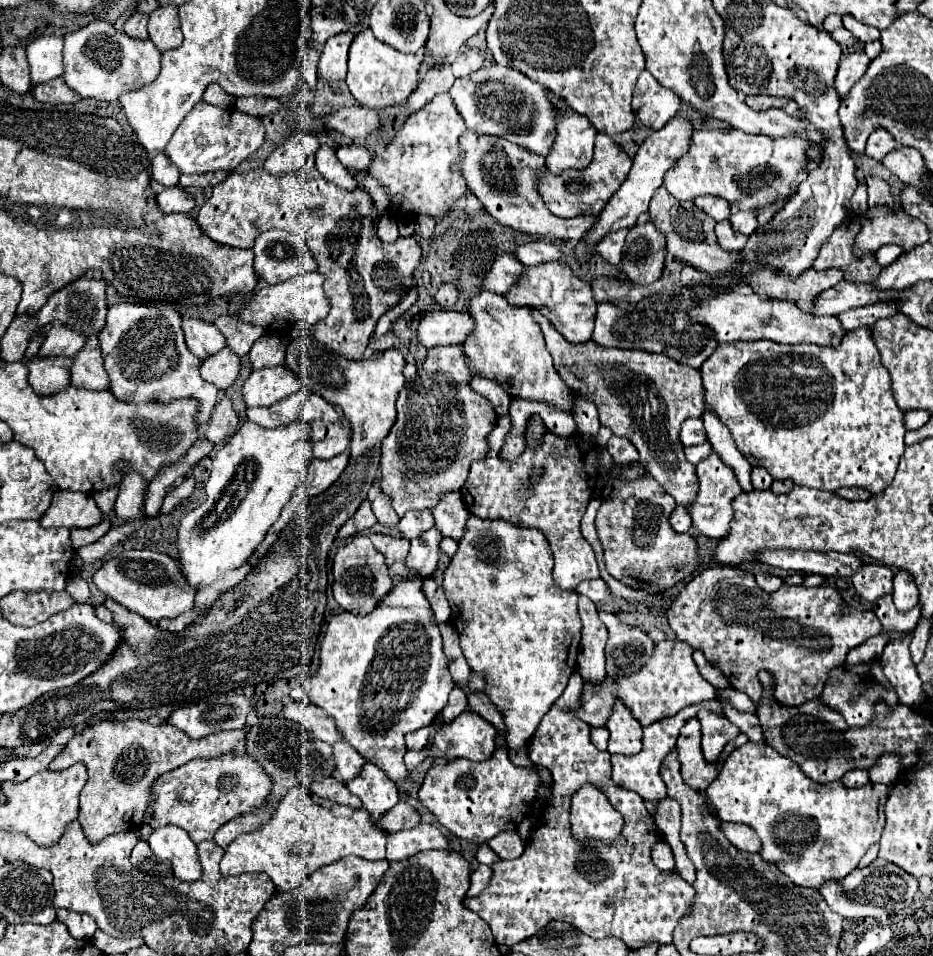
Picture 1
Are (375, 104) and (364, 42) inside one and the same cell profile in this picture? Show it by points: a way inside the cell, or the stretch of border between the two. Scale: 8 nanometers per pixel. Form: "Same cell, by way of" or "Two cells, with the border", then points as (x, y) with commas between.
Same cell, by way of (355, 73)

